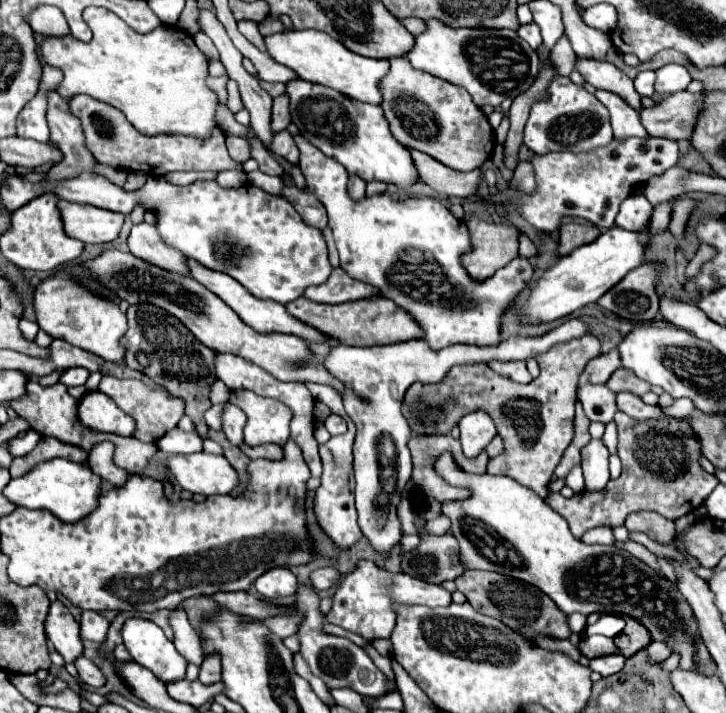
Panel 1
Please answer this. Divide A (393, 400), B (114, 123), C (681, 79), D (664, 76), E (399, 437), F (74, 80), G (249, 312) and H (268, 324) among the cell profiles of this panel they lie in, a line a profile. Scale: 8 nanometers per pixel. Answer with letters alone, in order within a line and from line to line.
A E
B
C D
F
G H

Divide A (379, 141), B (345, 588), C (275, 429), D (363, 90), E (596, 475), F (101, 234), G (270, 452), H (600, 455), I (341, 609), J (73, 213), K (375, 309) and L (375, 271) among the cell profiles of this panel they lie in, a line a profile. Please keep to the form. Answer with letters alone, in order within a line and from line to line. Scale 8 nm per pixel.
A
B I
C
D
E H
F J
G
K
L

